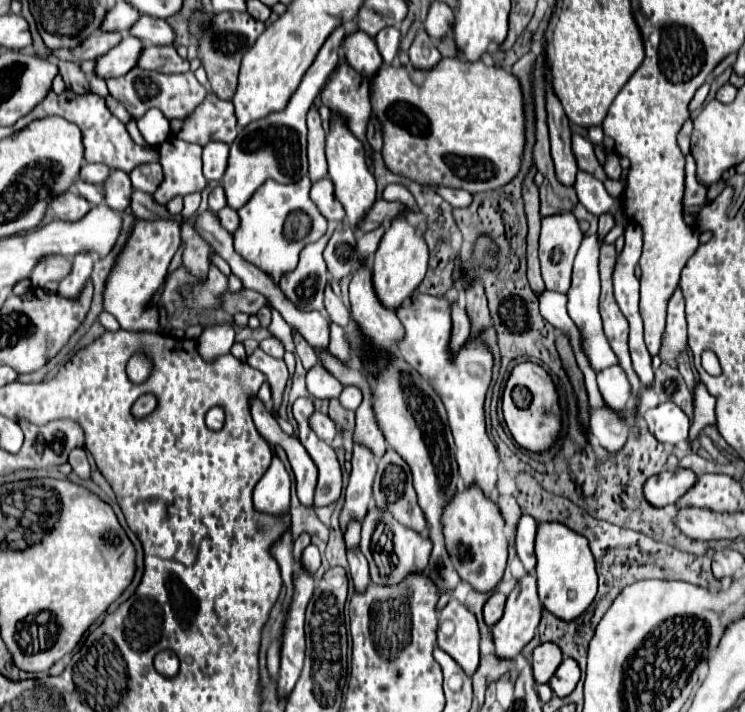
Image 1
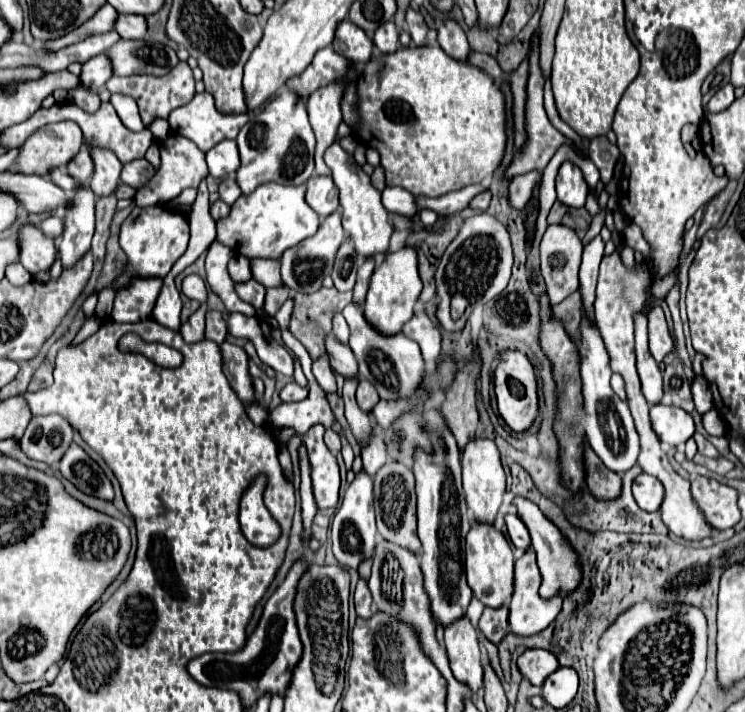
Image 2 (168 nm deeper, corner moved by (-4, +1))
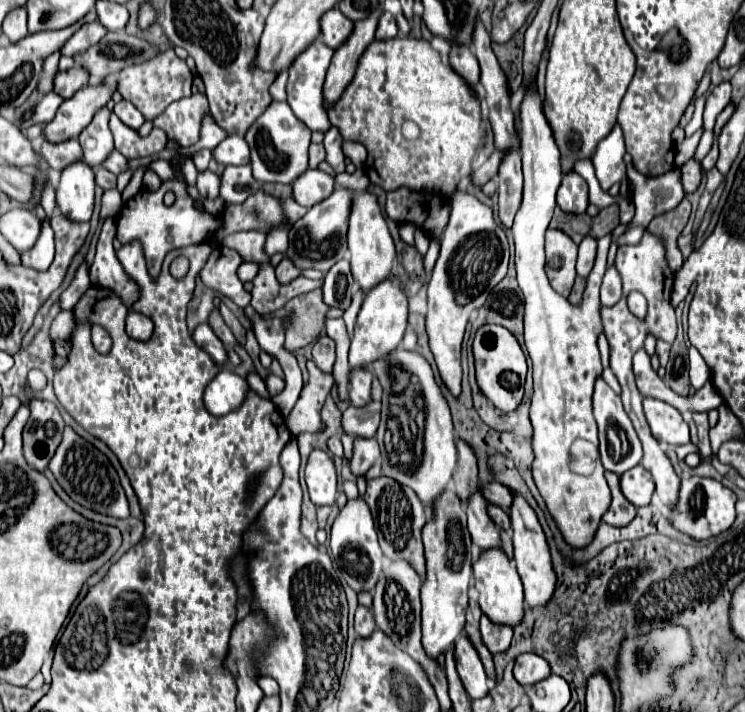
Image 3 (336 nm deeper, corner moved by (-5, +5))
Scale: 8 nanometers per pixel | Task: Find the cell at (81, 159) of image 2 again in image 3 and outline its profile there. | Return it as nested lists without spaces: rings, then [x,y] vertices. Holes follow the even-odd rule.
[[[44,139],[40,155],[48,163],[50,169],[62,171],[66,165],[82,159],[82,149],[76,139],[70,139],[68,143],[50,143]]]

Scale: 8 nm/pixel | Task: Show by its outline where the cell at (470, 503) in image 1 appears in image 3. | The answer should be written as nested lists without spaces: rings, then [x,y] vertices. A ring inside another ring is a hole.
[[[490,549],[480,555],[480,559],[474,563],[474,587],[478,591],[478,605],[482,613],[496,625],[508,625],[516,627],[522,623],[524,615],[524,593],[520,575],[510,567],[508,557],[502,549]]]

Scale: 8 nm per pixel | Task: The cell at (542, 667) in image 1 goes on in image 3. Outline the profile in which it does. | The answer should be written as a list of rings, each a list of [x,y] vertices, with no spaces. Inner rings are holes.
[[[522,653],[514,663],[514,679],[520,685],[534,685],[550,675],[550,665],[546,659],[534,653]]]

